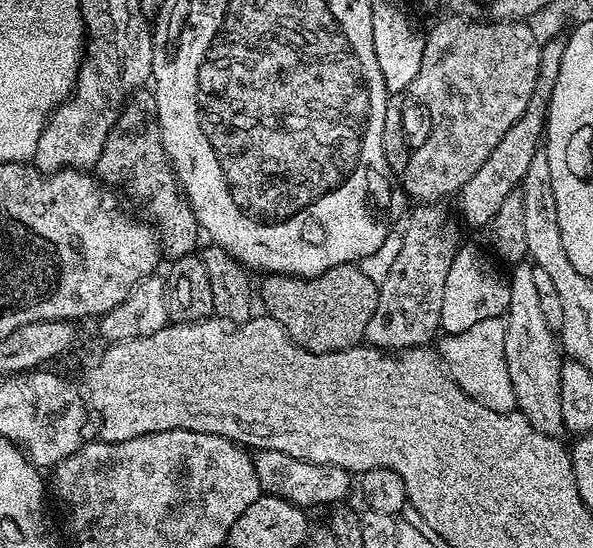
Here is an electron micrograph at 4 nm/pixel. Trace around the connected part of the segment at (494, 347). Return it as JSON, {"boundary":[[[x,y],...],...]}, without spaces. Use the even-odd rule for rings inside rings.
{"boundary":[[[504,316],[488,317],[475,323],[475,327],[467,327],[467,331],[442,336],[440,341],[441,360],[455,379],[455,383],[468,397],[475,399],[475,403],[489,405],[491,411],[512,413],[517,409],[515,391],[511,387],[511,375],[507,375]]]}

